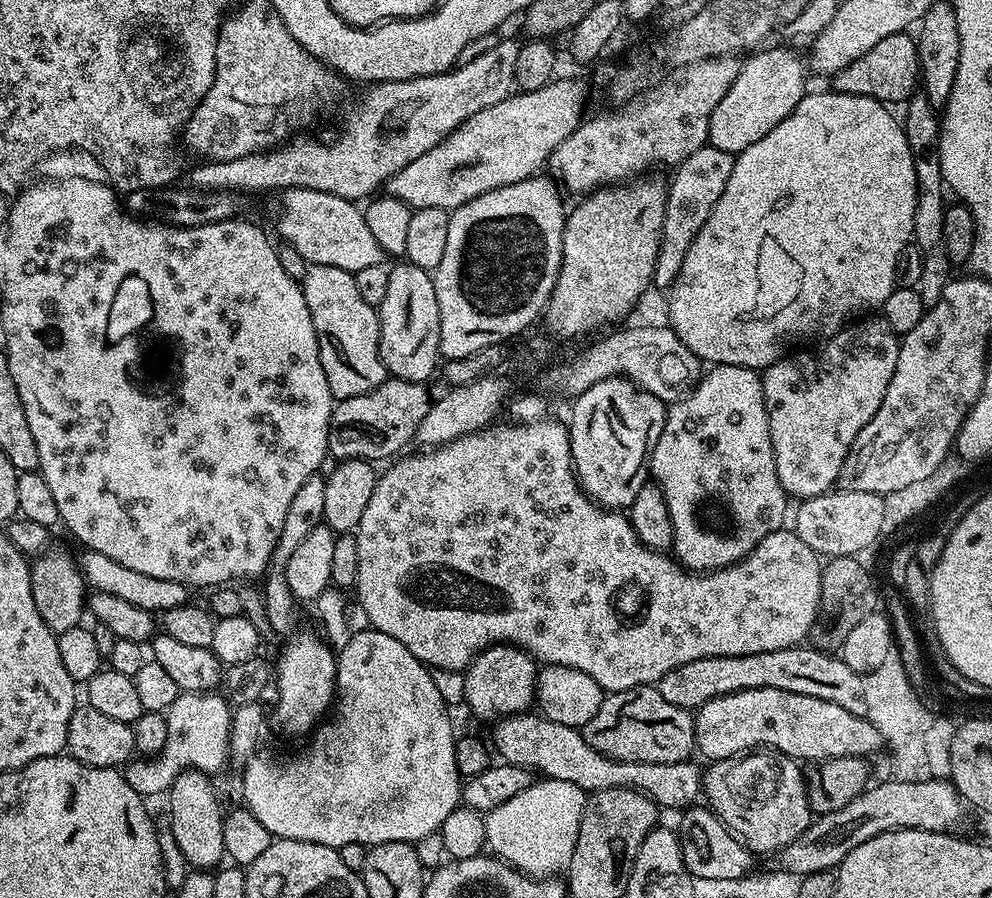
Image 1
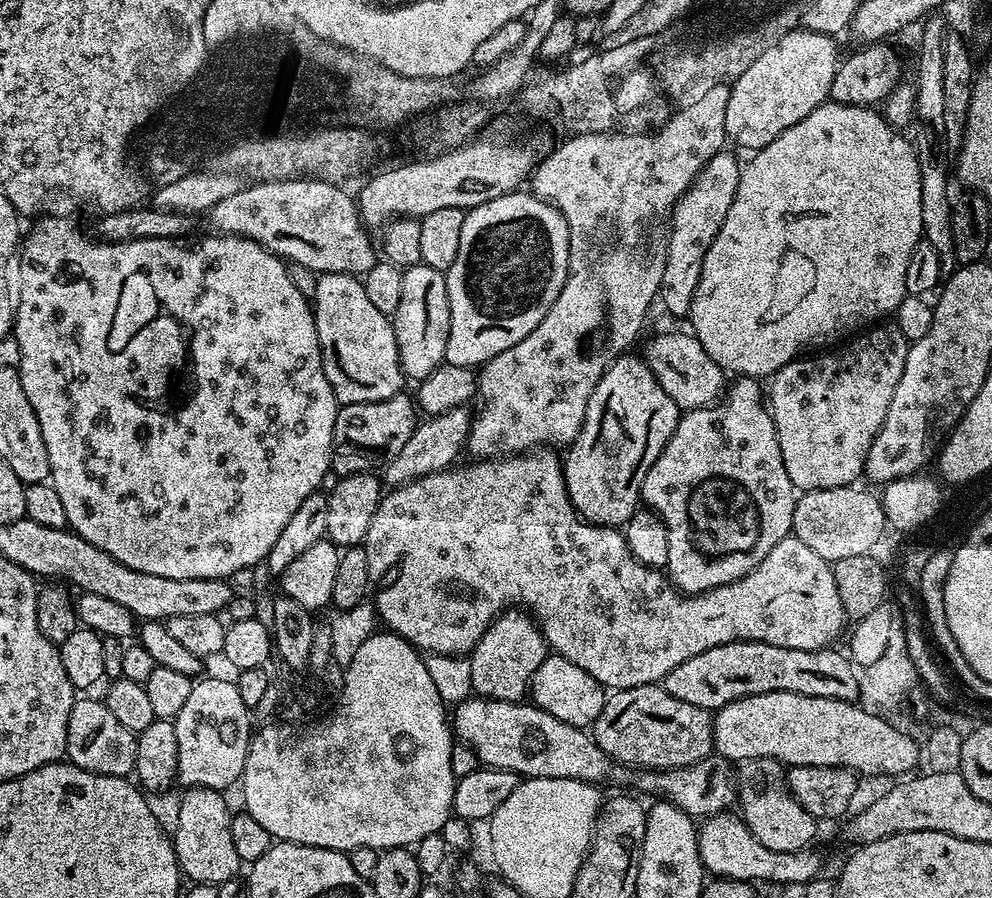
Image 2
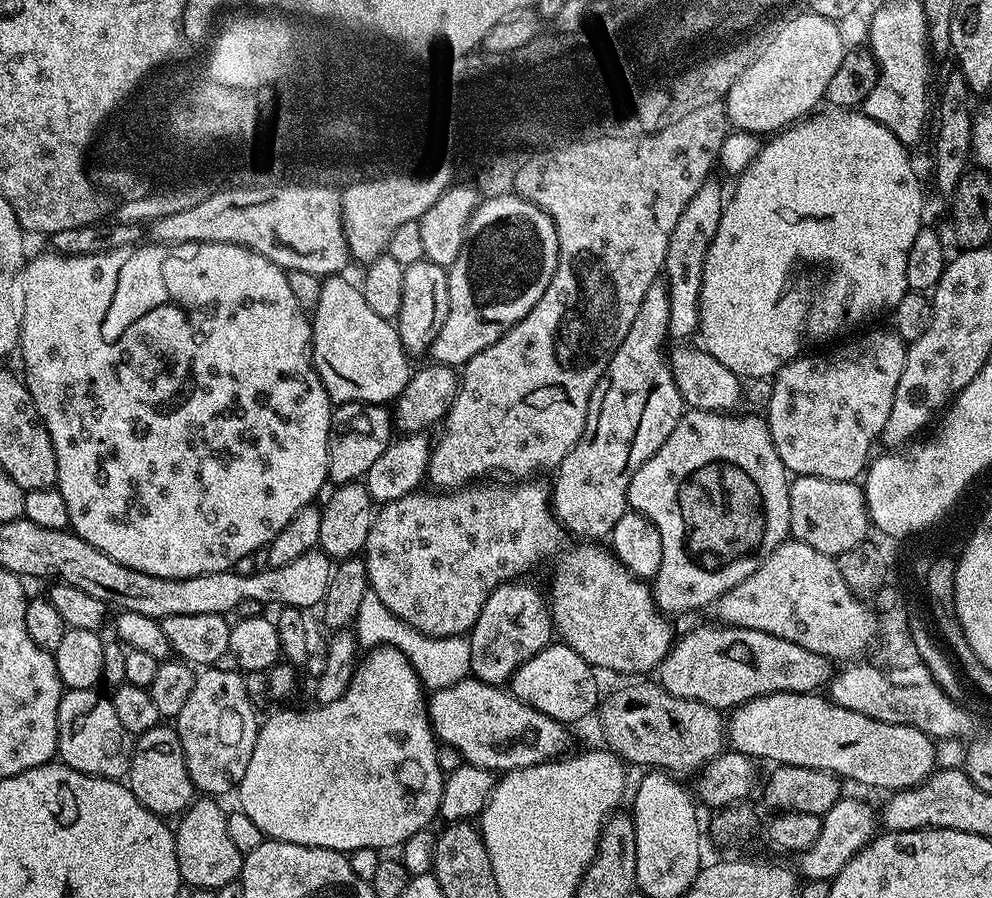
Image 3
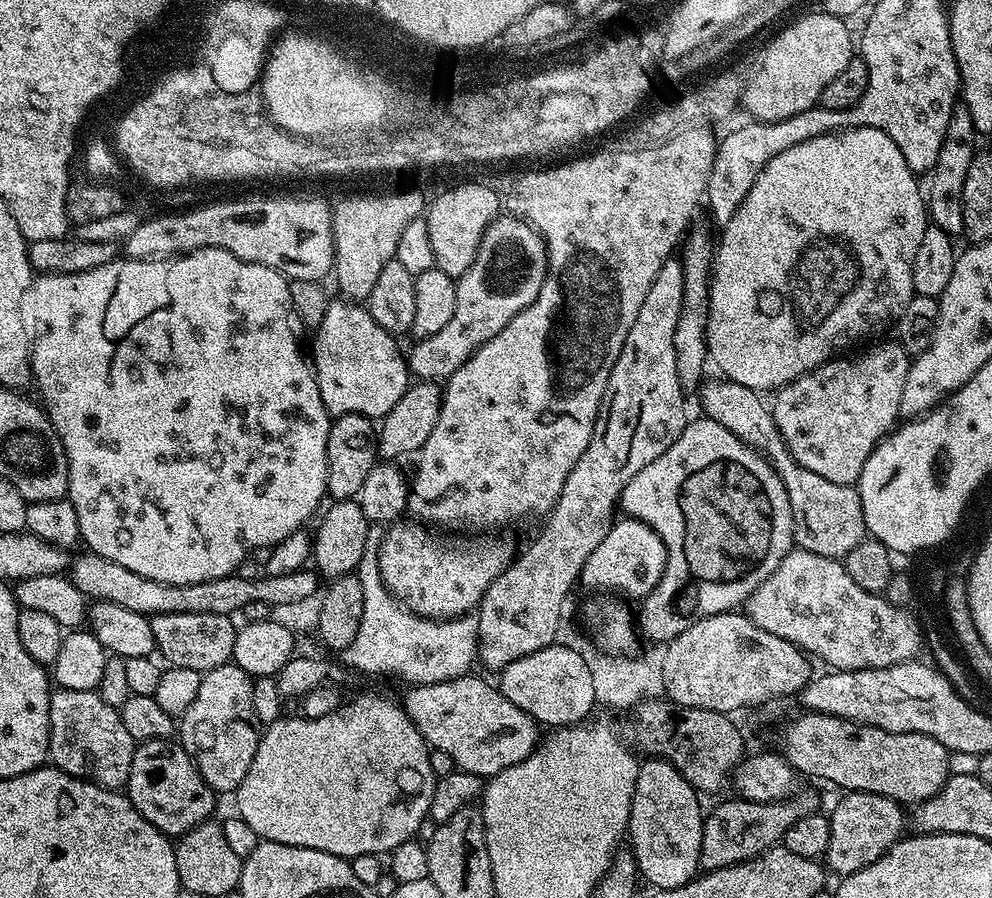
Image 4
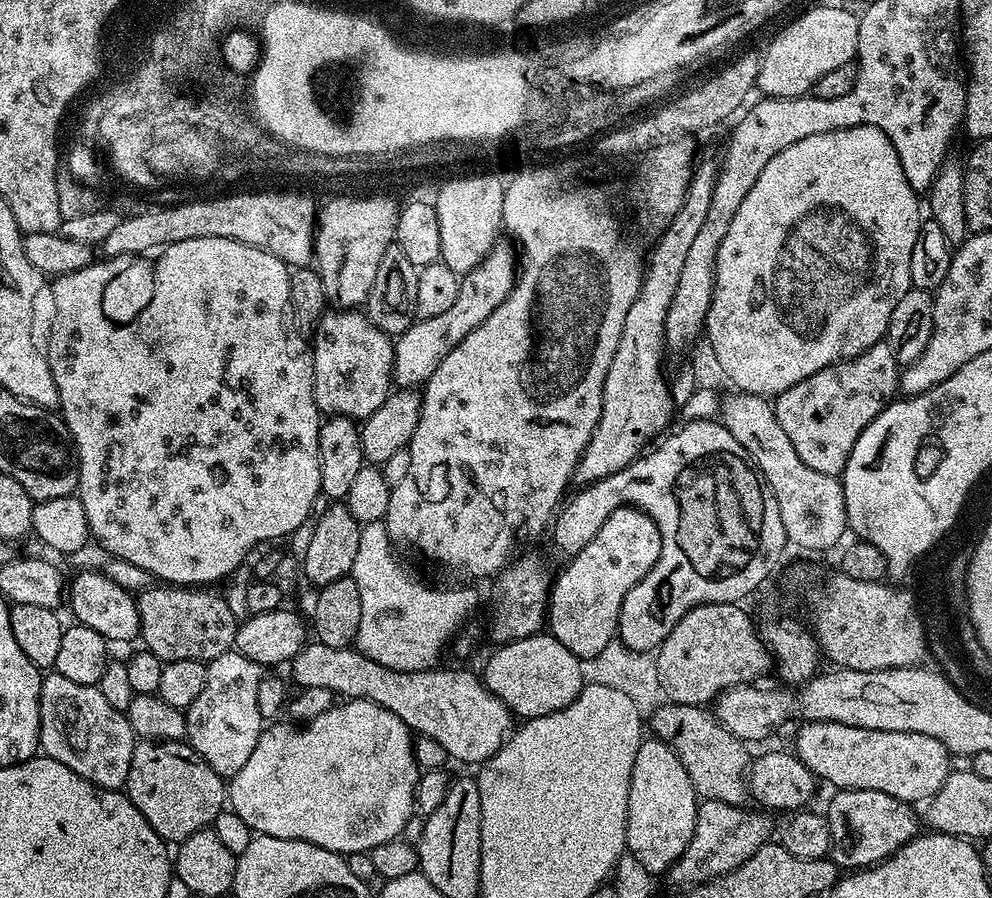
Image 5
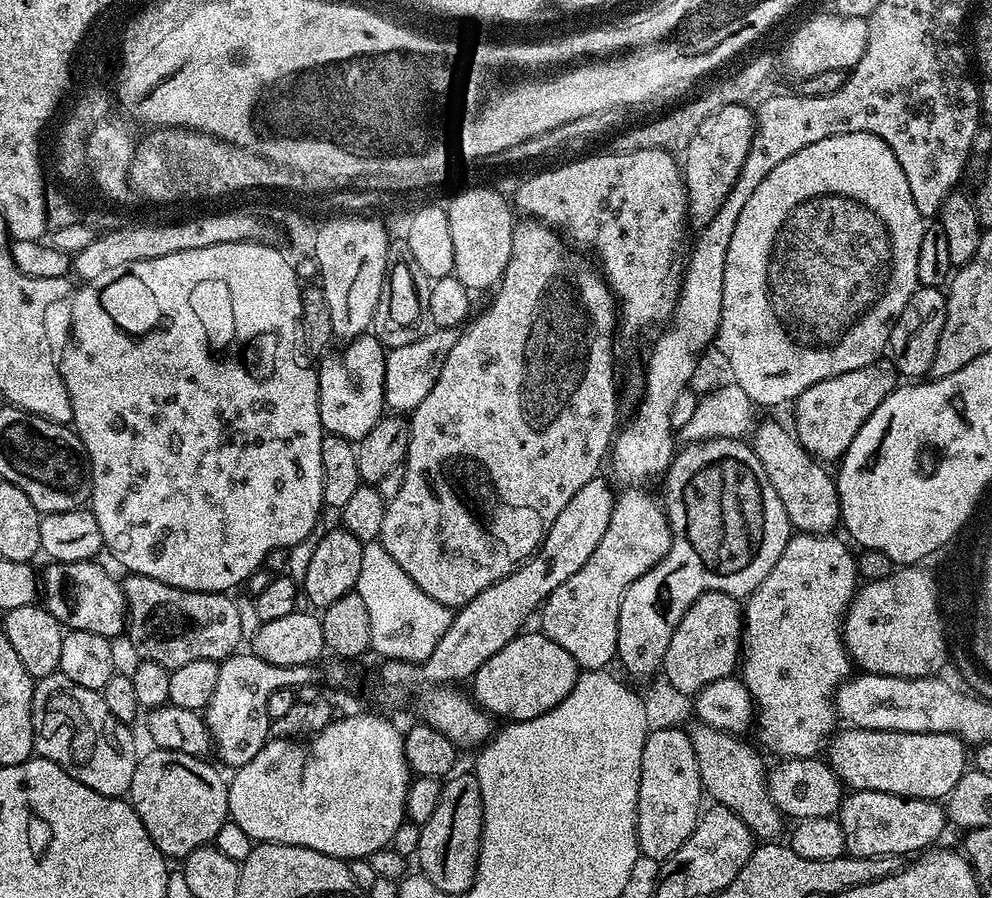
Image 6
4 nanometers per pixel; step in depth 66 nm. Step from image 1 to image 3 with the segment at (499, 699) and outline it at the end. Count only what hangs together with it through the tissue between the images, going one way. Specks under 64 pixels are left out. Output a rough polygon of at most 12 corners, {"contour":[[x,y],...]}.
{"contour":[[509,582],[472,631],[471,675],[504,686],[554,640],[549,601]]}

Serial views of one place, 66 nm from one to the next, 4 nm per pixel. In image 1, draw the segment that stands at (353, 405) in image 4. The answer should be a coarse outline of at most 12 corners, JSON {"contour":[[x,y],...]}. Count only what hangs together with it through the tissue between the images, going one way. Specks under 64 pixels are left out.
{"contour":[[309,264],[302,287],[341,401],[386,378],[380,318],[355,275]]}

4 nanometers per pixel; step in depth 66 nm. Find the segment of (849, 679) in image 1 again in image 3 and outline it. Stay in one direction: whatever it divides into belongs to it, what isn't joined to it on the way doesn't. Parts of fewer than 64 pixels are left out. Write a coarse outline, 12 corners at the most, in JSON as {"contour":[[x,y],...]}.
{"contour":[[712,624],[658,669],[678,698],[731,710],[815,693],[828,657],[762,630]]}

